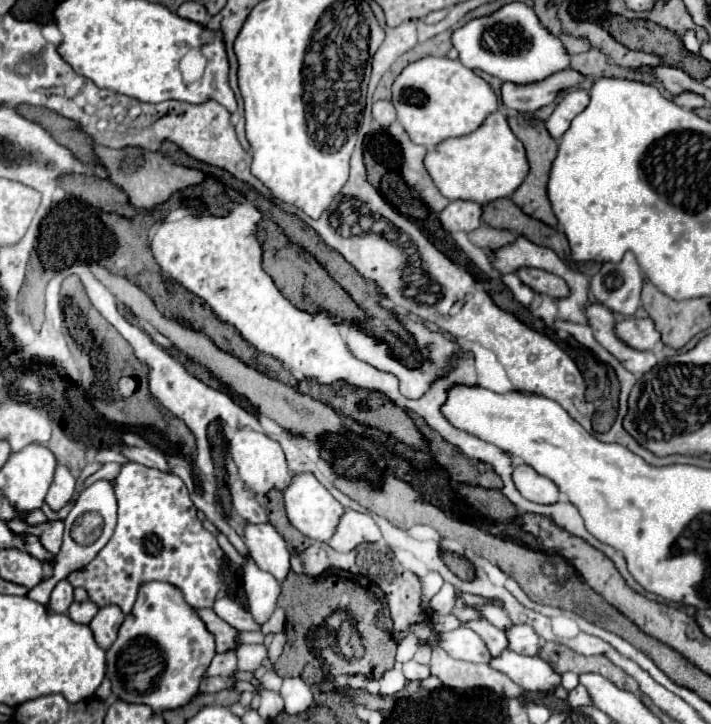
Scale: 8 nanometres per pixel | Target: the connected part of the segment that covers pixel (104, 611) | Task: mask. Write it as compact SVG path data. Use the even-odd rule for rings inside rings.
M111 604L111 606L103 606L97 616L91 620L89 628L93 630L93 636L95 636L95 642L103 648L103 650L109 650L109 646L117 640L117 632L119 632L119 626L123 624L125 620L125 614L121 612L119 606Z

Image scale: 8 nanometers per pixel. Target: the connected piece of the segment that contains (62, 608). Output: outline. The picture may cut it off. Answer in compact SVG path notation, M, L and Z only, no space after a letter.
M61 580L61 582L53 588L53 592L51 592L49 610L51 610L51 612L61 612L61 614L65 614L71 604L73 604L73 586L67 584L65 580Z

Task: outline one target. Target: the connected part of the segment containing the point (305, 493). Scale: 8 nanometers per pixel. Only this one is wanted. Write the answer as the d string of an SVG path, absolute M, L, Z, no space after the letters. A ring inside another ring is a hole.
M309 472L293 474L289 486L283 490L285 508L289 522L307 538L327 542L331 538L331 532L335 532L335 524L339 522L339 516L343 514L343 506L327 492L327 488Z

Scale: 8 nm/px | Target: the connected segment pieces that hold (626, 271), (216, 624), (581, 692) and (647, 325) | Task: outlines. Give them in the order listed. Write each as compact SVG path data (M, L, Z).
M627 252L619 264L603 264L591 278L591 294L597 302L623 316L633 316L639 308L641 288L641 268L631 252Z
M195 608L195 612L205 622L205 628L213 634L217 652L237 650L237 642L235 642L237 632L235 632L235 628L231 628L229 624L223 624L223 620L219 620L215 616L215 612L211 612L211 608Z
M581 684L569 692L567 702L569 702L571 706L585 706L585 704L591 704L591 700L587 700L587 690L585 690Z
M627 318L615 322L615 334L621 342L635 350L653 350L661 338L651 318Z

